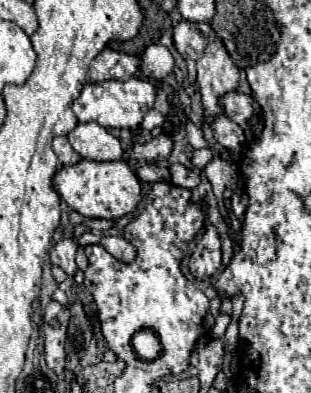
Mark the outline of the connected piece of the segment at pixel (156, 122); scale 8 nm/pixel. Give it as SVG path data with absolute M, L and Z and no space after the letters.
M150 110L150 112L144 116L144 122L142 122L140 126L146 128L146 130L152 130L152 128L162 126L162 124L164 124L164 116L162 116L158 110Z

